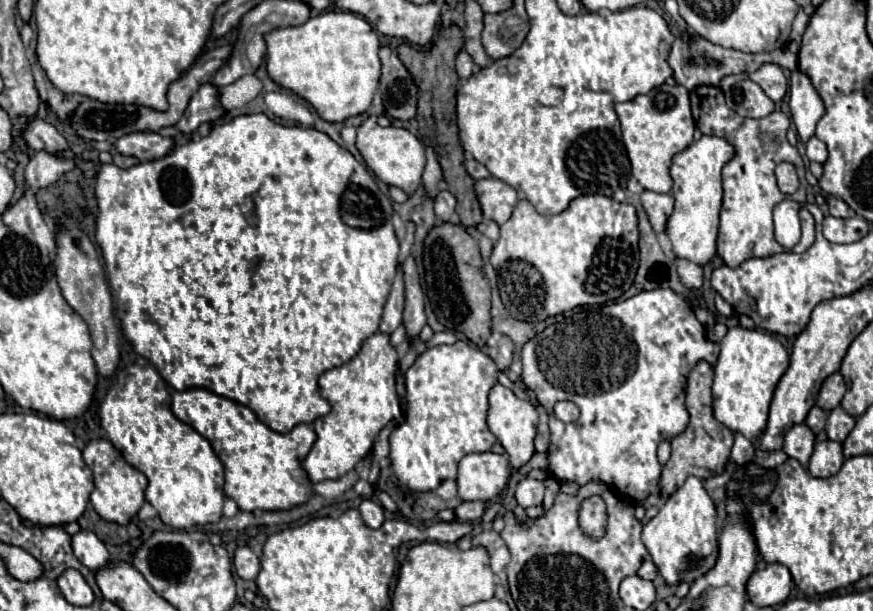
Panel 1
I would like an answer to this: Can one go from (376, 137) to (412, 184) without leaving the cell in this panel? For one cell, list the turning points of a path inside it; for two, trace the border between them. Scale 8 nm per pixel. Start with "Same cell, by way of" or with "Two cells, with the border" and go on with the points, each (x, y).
Same cell, by way of (406, 170)

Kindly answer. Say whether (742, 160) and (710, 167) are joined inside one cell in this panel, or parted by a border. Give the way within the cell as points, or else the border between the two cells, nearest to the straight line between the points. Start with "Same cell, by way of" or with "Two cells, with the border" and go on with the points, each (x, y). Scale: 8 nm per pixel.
Two cells, with the border (703, 135), (725, 138), (734, 147), (734, 156), (726, 162), (721, 171), (723, 198), (719, 215), (717, 247)

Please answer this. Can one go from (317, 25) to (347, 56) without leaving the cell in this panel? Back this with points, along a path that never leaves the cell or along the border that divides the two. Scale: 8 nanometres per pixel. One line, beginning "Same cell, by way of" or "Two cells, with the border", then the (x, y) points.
Same cell, by way of (326, 22)

